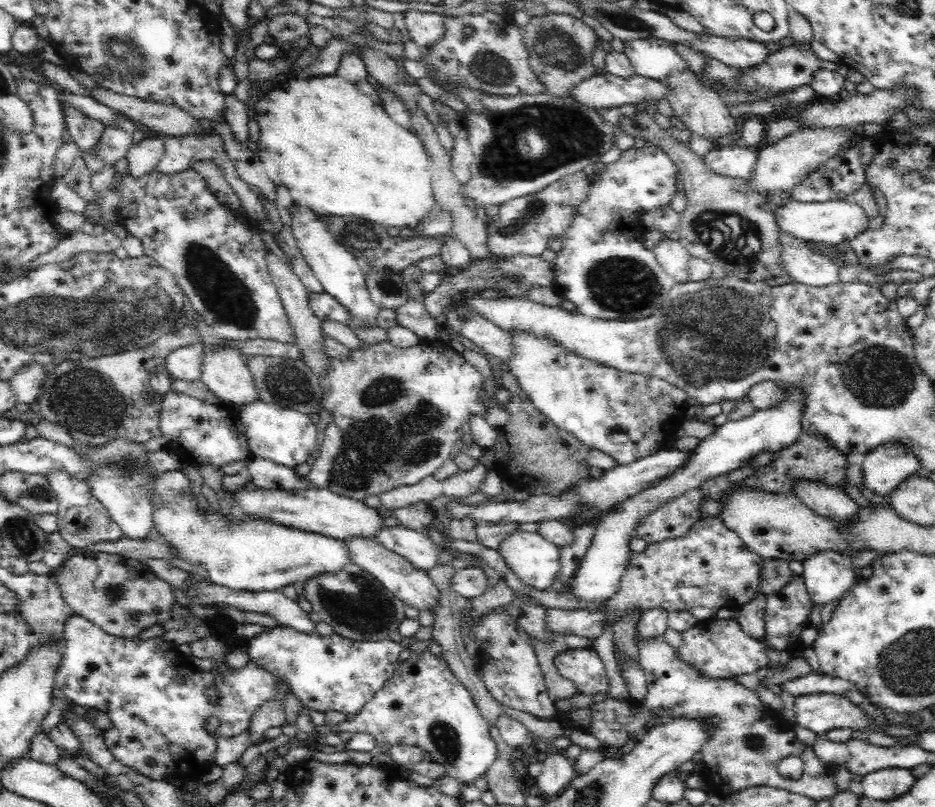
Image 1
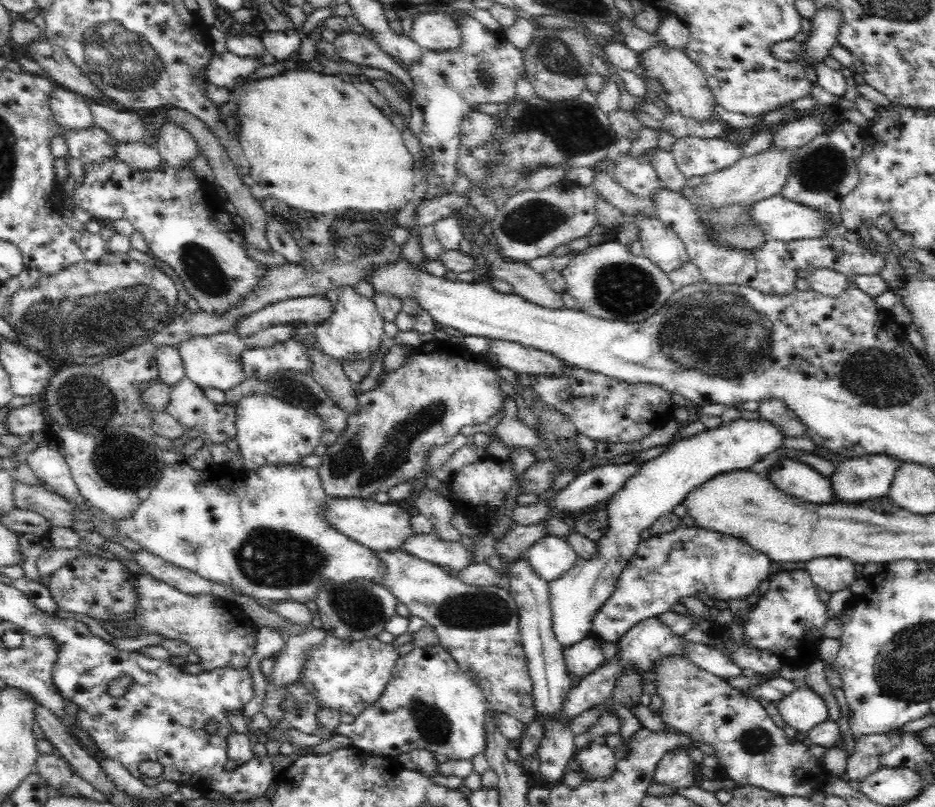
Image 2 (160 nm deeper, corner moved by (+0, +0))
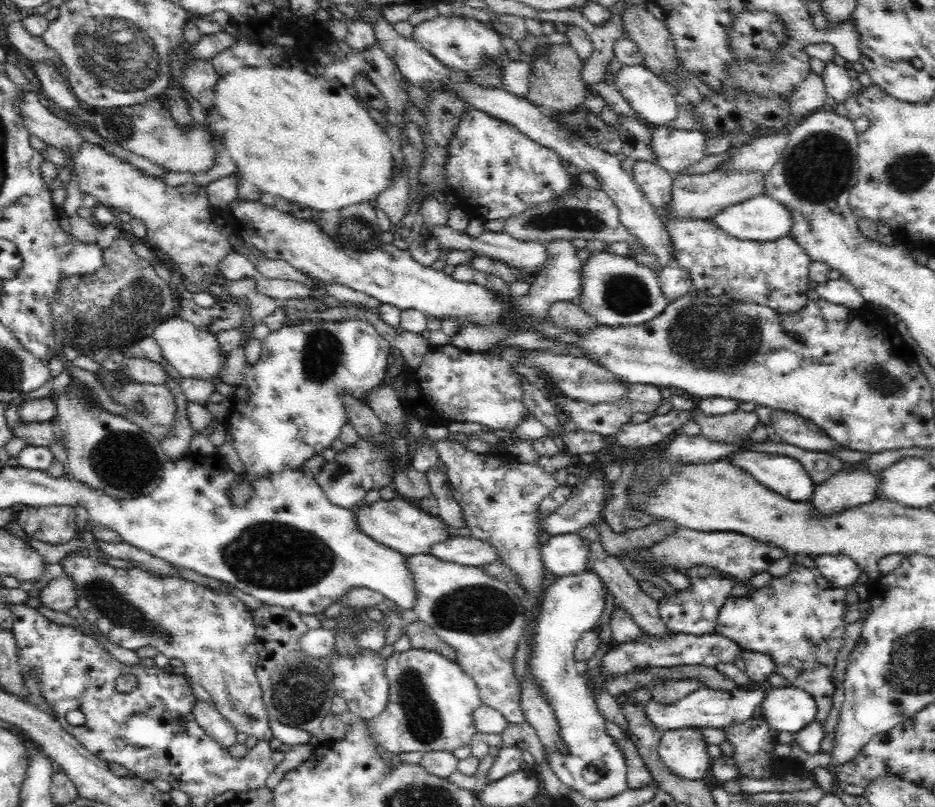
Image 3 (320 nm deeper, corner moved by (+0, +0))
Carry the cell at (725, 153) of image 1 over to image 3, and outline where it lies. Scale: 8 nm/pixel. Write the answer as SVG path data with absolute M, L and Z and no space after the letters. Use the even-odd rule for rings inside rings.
M665 126L651 128L650 147L654 163L676 178L680 170L705 157L707 137L703 131L669 130Z

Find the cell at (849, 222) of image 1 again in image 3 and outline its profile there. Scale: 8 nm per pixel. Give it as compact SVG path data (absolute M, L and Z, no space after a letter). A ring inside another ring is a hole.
M764 193L730 206L708 220L713 220L714 225L730 237L754 242L770 242L788 236L792 228L789 214Z

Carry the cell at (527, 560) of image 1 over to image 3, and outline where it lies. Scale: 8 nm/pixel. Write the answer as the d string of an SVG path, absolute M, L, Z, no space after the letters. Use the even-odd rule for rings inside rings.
M578 533L552 535L542 547L544 566L557 577L580 574L590 569L589 557L593 543Z

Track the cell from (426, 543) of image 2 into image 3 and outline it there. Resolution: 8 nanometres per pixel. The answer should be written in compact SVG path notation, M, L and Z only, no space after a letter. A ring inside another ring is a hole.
M452 536L452 538L446 539L446 542L440 542L432 547L431 556L462 566L483 567L500 563L498 548L494 547L492 543L478 541L472 536Z

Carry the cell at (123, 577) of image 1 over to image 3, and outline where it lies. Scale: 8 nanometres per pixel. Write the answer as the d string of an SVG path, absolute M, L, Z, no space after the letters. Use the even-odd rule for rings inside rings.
M62 574L60 578L48 582L40 591L42 606L56 611L66 612L68 608L77 606L78 591L71 578Z

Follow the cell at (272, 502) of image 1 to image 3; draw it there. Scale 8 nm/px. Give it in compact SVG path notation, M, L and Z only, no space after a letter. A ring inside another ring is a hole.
M380 499L376 504L362 506L356 512L357 526L363 534L373 538L376 543L398 551L400 555L412 557L415 555L431 555L432 547L446 539L452 538L449 524L446 524L438 515L425 512L404 499Z

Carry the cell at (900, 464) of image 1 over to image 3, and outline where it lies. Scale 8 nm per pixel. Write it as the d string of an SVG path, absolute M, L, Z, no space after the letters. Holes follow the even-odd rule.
M860 463L858 469L838 470L836 474L831 475L822 483L819 483L813 490L813 494L810 496L808 502L812 505L812 510L816 513L816 517L830 517L848 510L850 507L857 507L858 505L872 502L874 492L876 492L879 487L880 474L866 473L866 470L862 470Z

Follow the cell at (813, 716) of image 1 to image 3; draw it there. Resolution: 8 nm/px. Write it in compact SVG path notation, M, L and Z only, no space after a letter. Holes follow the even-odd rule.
M771 688L760 702L758 715L778 732L798 732L816 715L813 696L800 688Z

